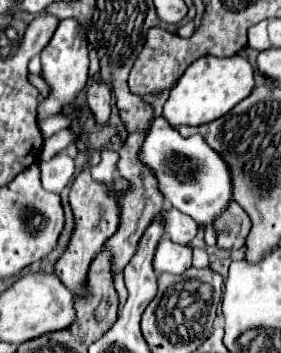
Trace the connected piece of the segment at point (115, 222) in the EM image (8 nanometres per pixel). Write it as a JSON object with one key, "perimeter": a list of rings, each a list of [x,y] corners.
{"perimeter":[[[85,166],[83,172],[71,184],[69,204],[73,210],[75,228],[73,228],[73,234],[71,234],[71,240],[69,240],[65,252],[55,262],[55,274],[79,298],[87,296],[87,272],[89,272],[93,258],[103,250],[105,242],[115,234],[115,228],[119,228],[121,200],[125,196],[125,190],[129,190],[129,182],[125,178],[119,176],[119,178],[115,178],[115,184],[105,186],[103,182],[95,182],[91,178],[89,166]]]}

